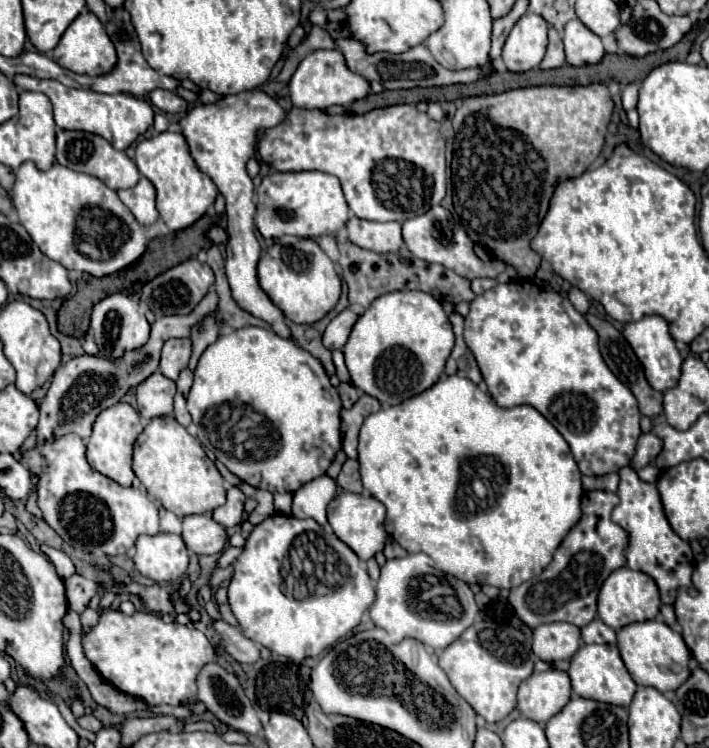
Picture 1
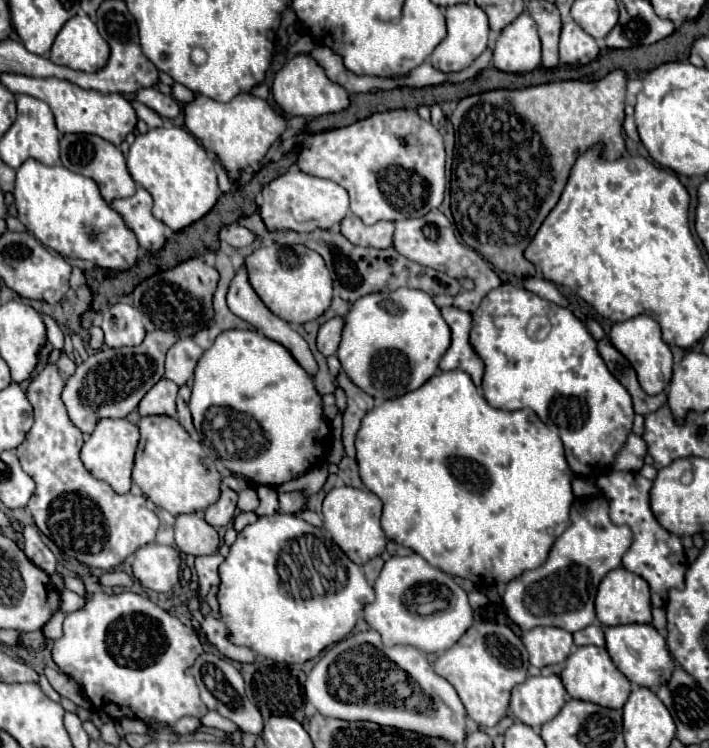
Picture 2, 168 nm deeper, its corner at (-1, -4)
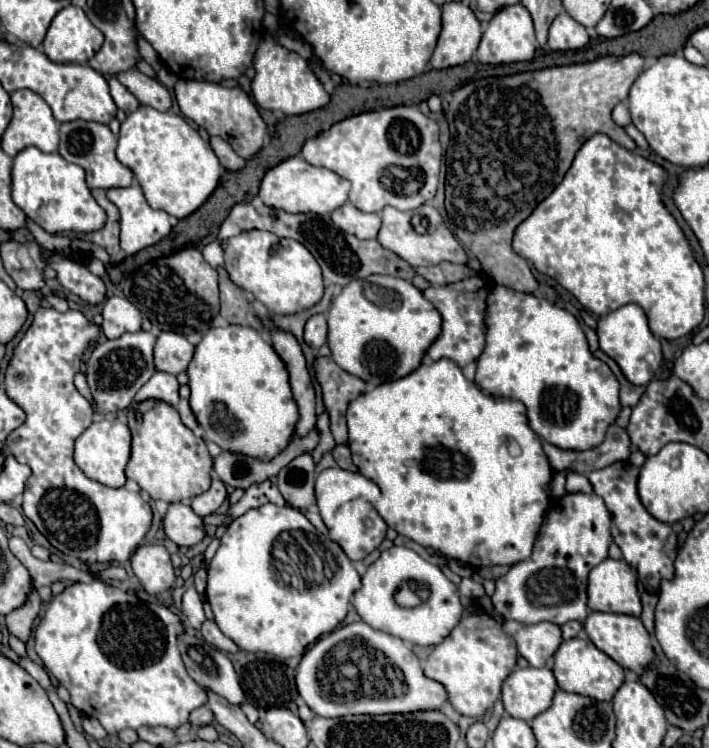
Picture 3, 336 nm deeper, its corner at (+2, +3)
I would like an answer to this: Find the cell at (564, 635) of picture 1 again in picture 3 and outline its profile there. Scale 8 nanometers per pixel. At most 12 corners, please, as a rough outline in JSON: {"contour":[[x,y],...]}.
{"contour":[[552,622],[502,624],[520,656],[542,668],[562,644]]}

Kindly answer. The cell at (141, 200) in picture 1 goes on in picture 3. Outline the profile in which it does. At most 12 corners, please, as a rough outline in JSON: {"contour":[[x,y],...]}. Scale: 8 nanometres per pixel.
{"contour":[[138,182],[110,188],[120,210],[126,254],[156,244],[172,230],[164,210],[148,206]]}

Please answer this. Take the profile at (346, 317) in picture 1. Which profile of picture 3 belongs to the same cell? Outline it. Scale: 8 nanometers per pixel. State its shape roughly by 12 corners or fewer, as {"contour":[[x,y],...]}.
{"contour":[[324,314],[312,316],[304,326],[304,342],[312,348],[326,344]]}

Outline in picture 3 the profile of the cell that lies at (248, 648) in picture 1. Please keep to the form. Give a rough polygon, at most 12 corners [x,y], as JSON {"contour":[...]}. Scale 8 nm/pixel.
{"contour":[[214,620],[202,624],[204,640],[224,652],[238,652],[230,638],[220,632]]}

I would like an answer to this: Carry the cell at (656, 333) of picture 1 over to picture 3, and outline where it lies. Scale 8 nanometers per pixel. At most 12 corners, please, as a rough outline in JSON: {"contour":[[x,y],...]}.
{"contour":[[638,304],[602,316],[600,350],[630,384],[662,366],[660,342]]}

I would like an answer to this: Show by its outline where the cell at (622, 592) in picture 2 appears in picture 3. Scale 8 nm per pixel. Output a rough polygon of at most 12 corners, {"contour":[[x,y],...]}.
{"contour":[[606,558],[590,570],[588,608],[640,616],[636,574]]}

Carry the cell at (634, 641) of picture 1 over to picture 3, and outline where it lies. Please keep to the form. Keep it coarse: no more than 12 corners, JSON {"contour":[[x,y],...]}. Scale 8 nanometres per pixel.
{"contour":[[590,612],[588,638],[636,674],[654,648],[640,618]]}

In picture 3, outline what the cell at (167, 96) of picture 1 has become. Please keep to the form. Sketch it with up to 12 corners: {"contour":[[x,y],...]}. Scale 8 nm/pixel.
{"contour":[[136,68],[116,78],[140,100],[160,112],[172,96],[158,80]]}

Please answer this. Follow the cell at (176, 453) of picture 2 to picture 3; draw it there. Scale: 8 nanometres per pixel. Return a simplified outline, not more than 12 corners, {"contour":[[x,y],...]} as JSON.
{"contour":[[162,400],[130,404],[126,476],[152,500],[208,490],[204,440]]}

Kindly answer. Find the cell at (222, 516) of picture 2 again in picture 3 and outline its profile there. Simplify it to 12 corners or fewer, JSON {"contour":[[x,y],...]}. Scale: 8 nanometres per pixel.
{"contour":[[212,478],[208,492],[192,498],[192,510],[208,516],[226,500],[220,478]]}

